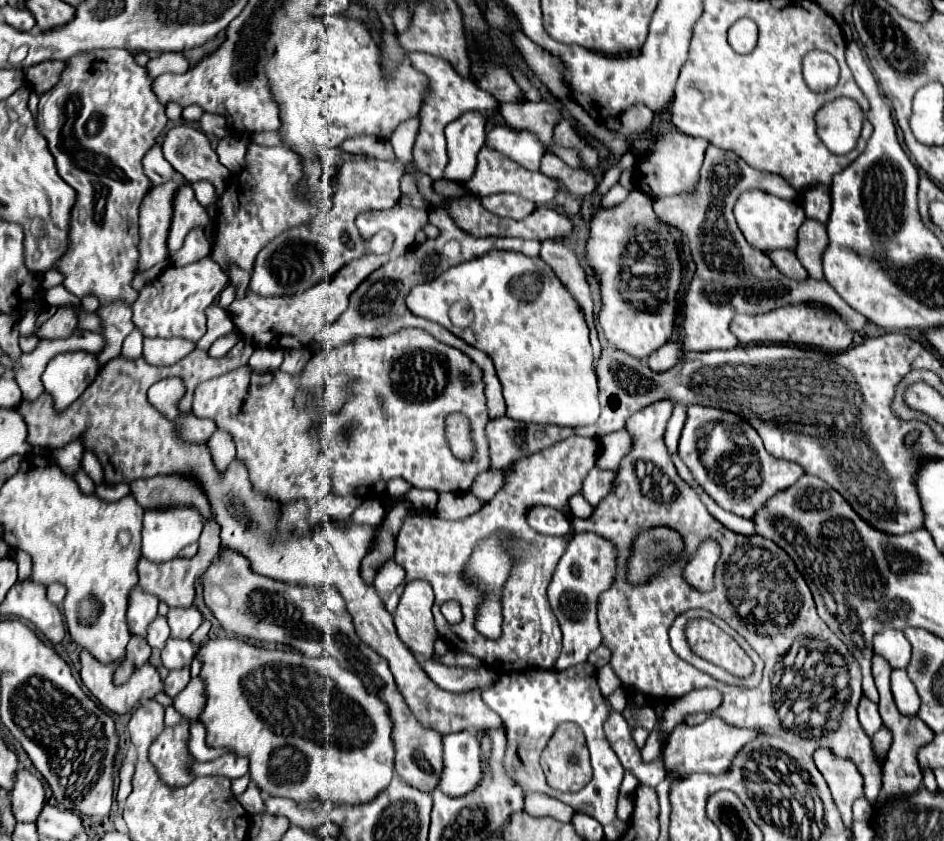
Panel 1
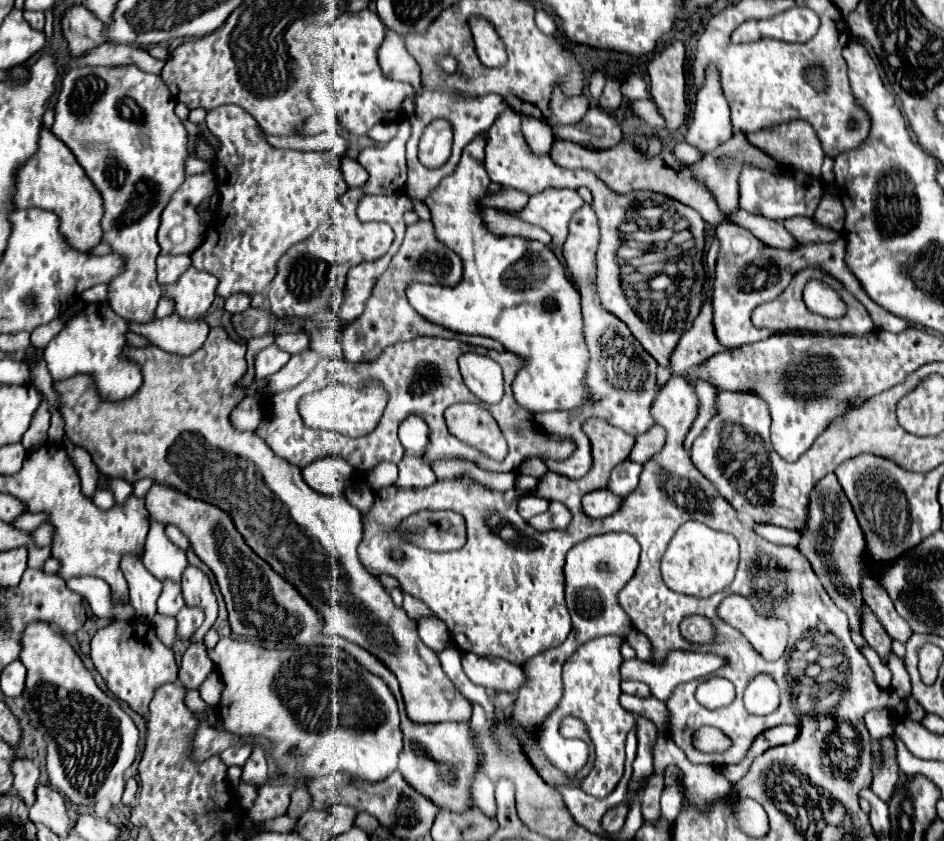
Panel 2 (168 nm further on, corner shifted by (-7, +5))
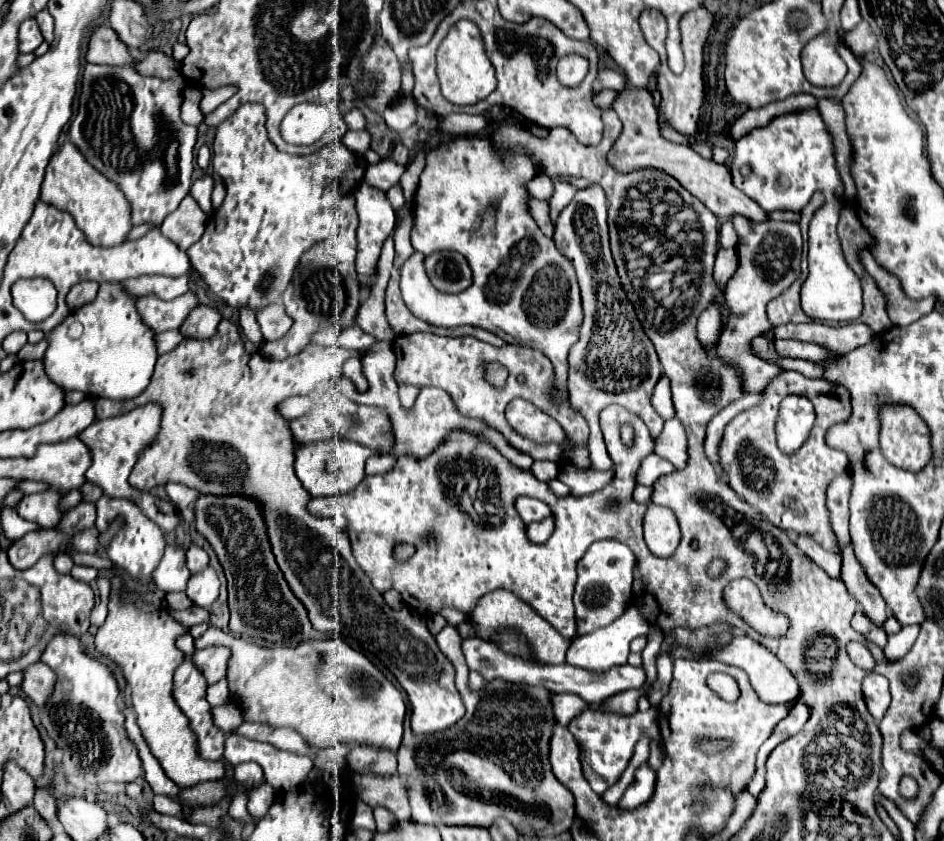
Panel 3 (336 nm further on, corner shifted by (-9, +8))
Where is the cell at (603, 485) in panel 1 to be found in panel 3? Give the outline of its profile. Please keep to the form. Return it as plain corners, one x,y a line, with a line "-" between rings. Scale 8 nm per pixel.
649,455
641,461
641,465
637,469
637,485
651,487
659,475
665,475
671,471
675,471
675,467
669,461
659,459
657,455

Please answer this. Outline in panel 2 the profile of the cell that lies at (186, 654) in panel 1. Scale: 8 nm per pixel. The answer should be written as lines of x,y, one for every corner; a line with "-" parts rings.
183,606
177,614
177,636
179,640
189,640
189,636
203,624
205,612
201,606

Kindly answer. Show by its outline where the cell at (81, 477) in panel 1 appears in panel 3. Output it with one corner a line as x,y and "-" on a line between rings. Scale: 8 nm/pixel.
103,495
97,501
97,529
105,531
107,525
117,517
123,515
125,517
125,527
113,537
109,549
107,549
107,557
121,569
127,573
127,577
139,585
149,585
153,581
153,571
157,569
161,557
163,557
163,549
165,549
165,537
163,531
149,519
143,515
143,511
127,501
127,499
117,499
117,497
107,497

